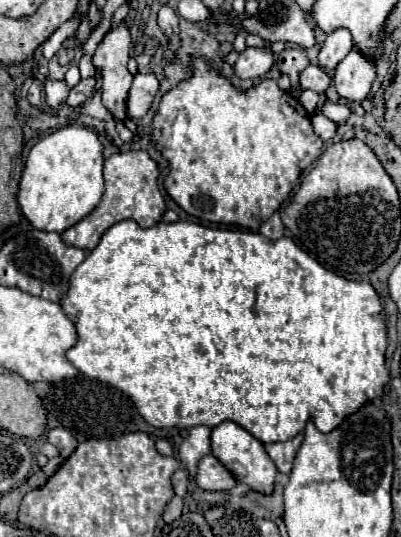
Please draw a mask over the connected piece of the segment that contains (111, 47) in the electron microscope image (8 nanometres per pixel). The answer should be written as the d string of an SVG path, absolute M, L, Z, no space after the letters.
M119 24L119 28L111 30L103 42L97 46L93 64L97 70L101 70L103 76L103 86L101 86L101 98L103 106L117 118L125 120L125 102L127 94L131 88L133 76L127 70L127 60L129 60L129 30L125 24Z

